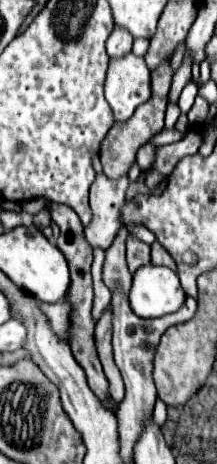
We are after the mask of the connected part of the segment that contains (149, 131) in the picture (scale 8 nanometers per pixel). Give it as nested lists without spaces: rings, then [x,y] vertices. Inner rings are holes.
[[[168,61],[162,63],[156,71],[152,71],[152,97],[144,105],[140,105],[140,109],[136,109],[132,119],[128,119],[126,123],[112,125],[112,129],[108,131],[108,135],[100,147],[100,161],[104,167],[104,175],[108,179],[116,181],[116,179],[128,175],[130,167],[136,163],[138,149],[164,129],[164,111],[166,111],[166,103],[168,103],[168,89],[172,83],[172,75],[174,73],[172,73]]]

